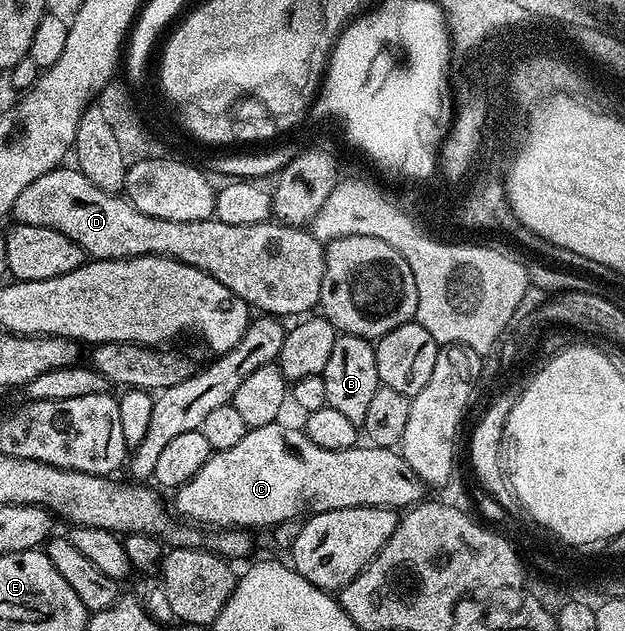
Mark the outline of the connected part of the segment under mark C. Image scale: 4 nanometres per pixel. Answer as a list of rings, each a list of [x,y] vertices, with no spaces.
[[[282,422],[250,428],[237,446],[211,451],[208,462],[173,493],[172,508],[183,521],[203,529],[270,530],[280,522],[309,518],[316,512],[341,508],[405,510],[423,499],[422,479],[401,451],[362,447],[324,450],[309,440],[301,427],[285,428]]]

